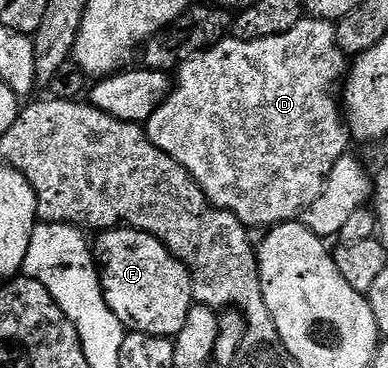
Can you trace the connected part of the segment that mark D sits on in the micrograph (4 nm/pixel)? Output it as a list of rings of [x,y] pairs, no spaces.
[[[313,16],[303,17],[302,21],[297,22],[291,30],[285,30],[283,34],[267,34],[265,36],[254,36],[251,37],[251,42],[245,42],[242,38],[232,38],[233,36],[226,36],[221,40],[215,41],[213,44],[210,44],[210,47],[207,50],[202,50],[199,54],[194,54],[190,59],[183,61],[181,65],[178,66],[176,70],[176,85],[171,89],[170,95],[166,97],[166,101],[159,106],[157,112],[150,117],[150,121],[145,123],[144,129],[146,135],[152,140],[152,144],[156,148],[160,148],[168,156],[172,156],[177,162],[182,165],[189,174],[196,180],[196,184],[200,184],[200,188],[208,196],[208,200],[214,206],[218,206],[221,210],[227,210],[232,212],[237,216],[237,218],[242,221],[243,226],[247,228],[253,228],[253,226],[266,226],[265,228],[273,228],[283,222],[289,222],[291,220],[297,219],[299,215],[303,213],[307,208],[314,204],[318,198],[321,196],[321,192],[326,188],[326,183],[329,180],[330,173],[333,170],[333,166],[337,164],[337,161],[341,157],[344,157],[348,154],[350,142],[352,143],[352,135],[346,125],[346,119],[344,117],[343,107],[340,105],[339,99],[336,97],[336,90],[334,94],[334,85],[341,83],[343,81],[344,75],[348,70],[348,58],[347,55],[343,54],[342,50],[338,46],[338,41],[336,40],[336,26],[333,21],[316,18]]]

